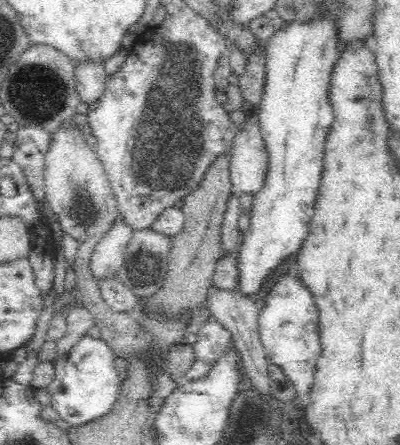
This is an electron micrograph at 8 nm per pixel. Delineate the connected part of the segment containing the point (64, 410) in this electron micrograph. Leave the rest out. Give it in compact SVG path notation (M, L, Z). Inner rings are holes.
M83 337L64 356L56 356L52 361L53 379L45 388L51 395L51 407L69 428L85 425L99 419L113 409L120 392L121 377L114 368L115 355L101 339Z

